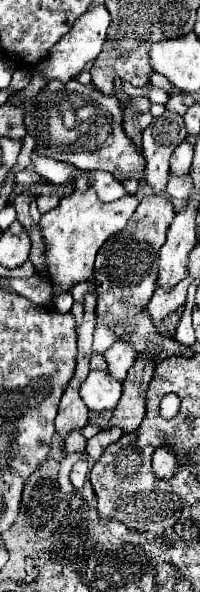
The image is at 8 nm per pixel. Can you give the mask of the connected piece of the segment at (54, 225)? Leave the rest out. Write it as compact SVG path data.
M88 186L86 194L74 192L68 198L60 200L60 208L56 206L48 214L42 214L40 228L44 236L44 270L36 270L42 274L52 290L72 290L74 284L86 282L92 278L94 258L100 246L114 234L118 234L130 220L138 206L138 198L120 198L114 202L100 202L94 194L94 188Z

